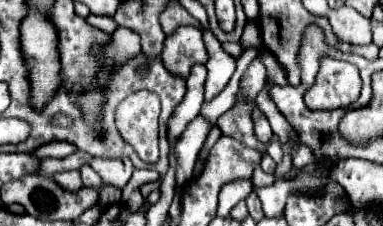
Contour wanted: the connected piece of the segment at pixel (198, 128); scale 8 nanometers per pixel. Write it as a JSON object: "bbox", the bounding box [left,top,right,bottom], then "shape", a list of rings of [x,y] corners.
{"bbox":[176,115,212,187],"shape":[[[198,115],[182,133],[182,137],[176,143],[176,157],[178,157],[178,171],[176,171],[176,185],[184,187],[192,179],[194,163],[192,153],[200,151],[204,145],[204,139],[208,137],[212,129],[212,121],[204,115]]]}

